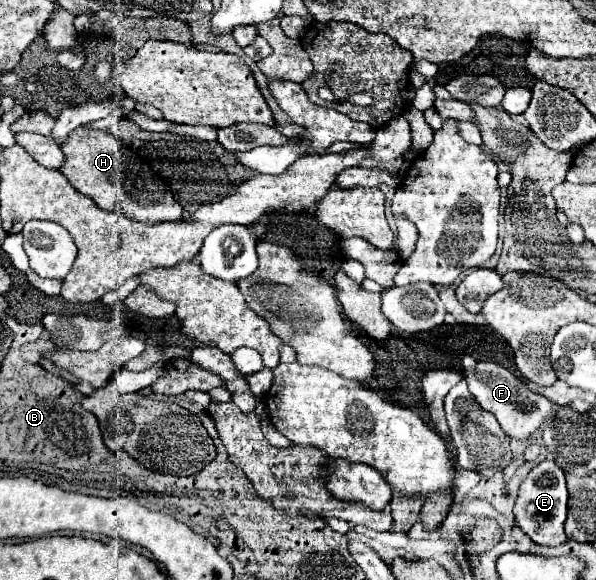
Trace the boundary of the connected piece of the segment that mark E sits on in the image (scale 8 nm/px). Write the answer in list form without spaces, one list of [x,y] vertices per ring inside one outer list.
[[[542,460],[536,464],[528,476],[520,484],[520,492],[514,506],[514,516],[520,526],[520,530],[530,536],[540,546],[558,546],[568,540],[564,532],[564,520],[566,520],[566,480],[562,468],[554,460]]]

